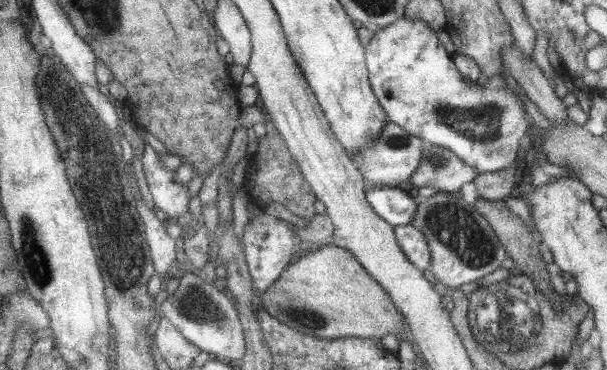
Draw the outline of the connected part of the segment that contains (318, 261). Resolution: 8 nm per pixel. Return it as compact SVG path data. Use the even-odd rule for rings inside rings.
M332 243L320 245L319 249L314 250L314 252L307 251L302 254L298 254L288 265L285 266L281 275L278 276L273 283L270 283L268 288L265 288L264 292L254 295L253 288L253 298L255 306L264 309L270 316L272 316L272 318L276 318L278 322L288 326L289 328L294 328L294 330L302 332L302 334L315 336L319 339L335 339L347 336L358 338L382 338L387 334L387 332L393 333L400 339L403 337L403 323L406 323L403 320L403 316L397 311L397 308L394 308L393 302L390 300L390 297L386 292L384 292L384 289L362 268L362 266L360 266L360 263L354 258L354 255L352 255L350 251L337 247Z

